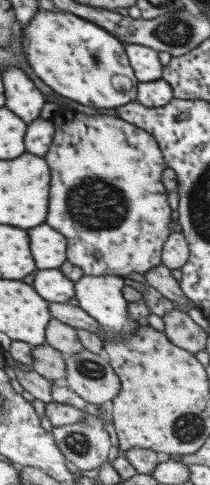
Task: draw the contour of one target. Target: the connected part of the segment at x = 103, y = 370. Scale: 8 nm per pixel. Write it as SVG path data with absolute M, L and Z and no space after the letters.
M85 349L71 354L68 360L64 361L66 381L68 388L74 391L81 399L93 405L101 405L105 401L113 399L120 390L120 381L117 375L111 370L105 354L91 353Z

